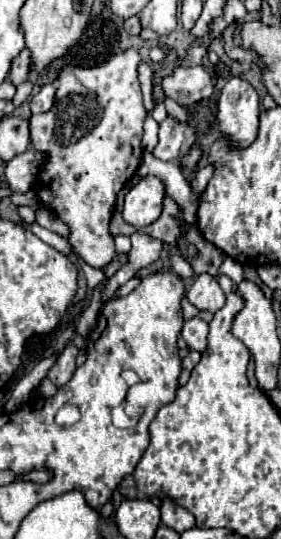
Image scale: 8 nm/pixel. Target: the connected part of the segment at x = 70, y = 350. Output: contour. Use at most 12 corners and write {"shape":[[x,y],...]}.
{"shape":[[68,344],[48,378],[64,386],[76,370],[78,348]]}

